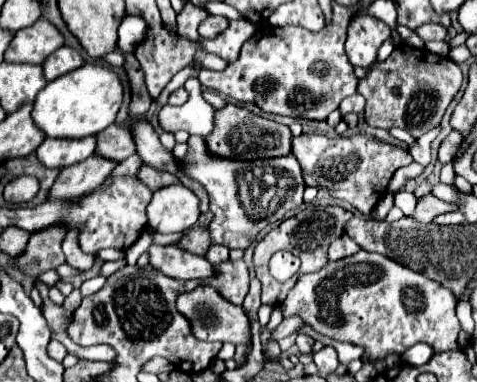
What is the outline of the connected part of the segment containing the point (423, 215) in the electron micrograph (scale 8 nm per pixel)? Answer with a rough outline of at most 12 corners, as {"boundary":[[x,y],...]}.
{"boundary":[[431,193],[419,199],[415,219],[431,223],[437,215],[457,211]]}

